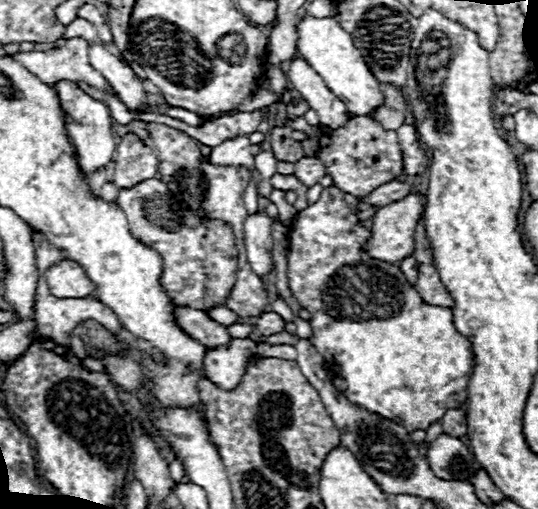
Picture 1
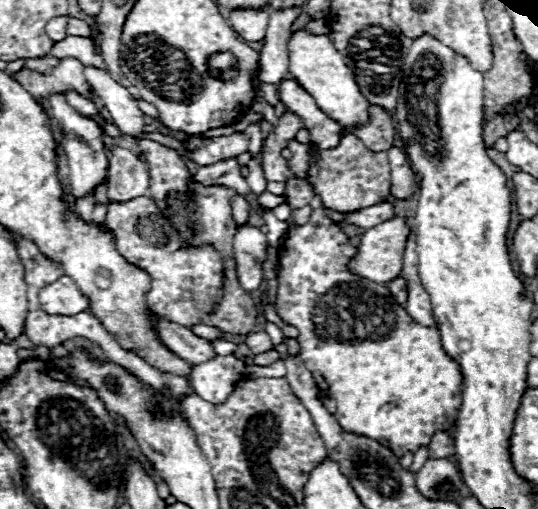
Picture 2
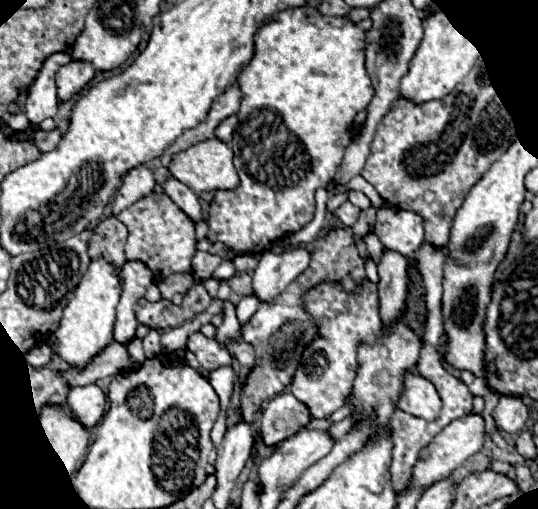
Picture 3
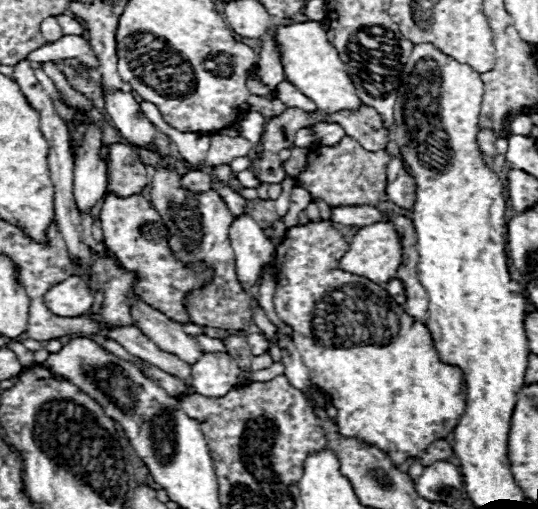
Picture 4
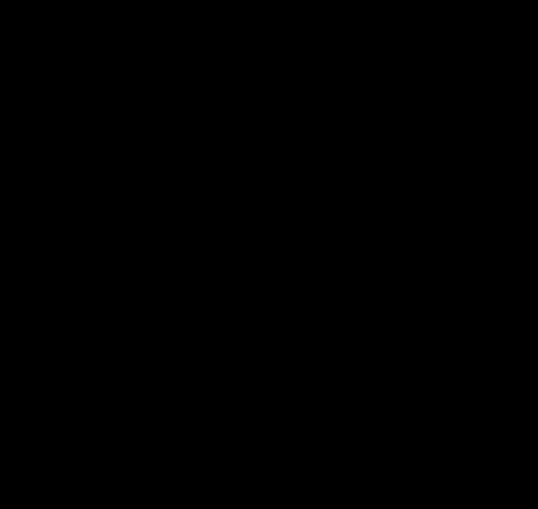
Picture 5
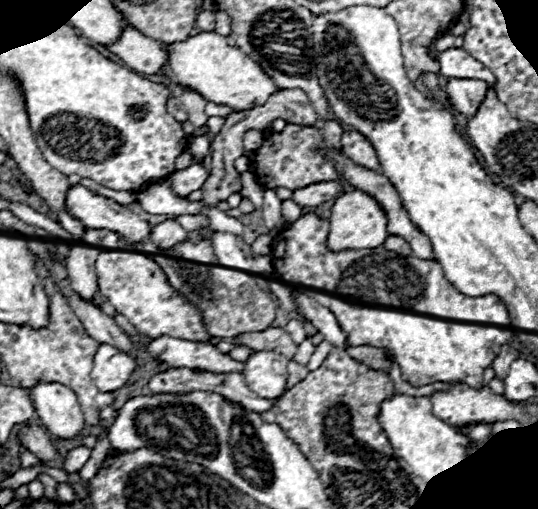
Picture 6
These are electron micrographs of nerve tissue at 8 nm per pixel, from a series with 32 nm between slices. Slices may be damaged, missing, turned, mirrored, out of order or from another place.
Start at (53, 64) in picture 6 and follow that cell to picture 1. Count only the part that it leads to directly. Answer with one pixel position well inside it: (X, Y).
(183, 11)

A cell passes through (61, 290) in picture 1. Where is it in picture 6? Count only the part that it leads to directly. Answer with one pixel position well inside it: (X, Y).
(112, 369)

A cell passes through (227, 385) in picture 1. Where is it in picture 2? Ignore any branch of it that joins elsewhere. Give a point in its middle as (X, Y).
(214, 381)

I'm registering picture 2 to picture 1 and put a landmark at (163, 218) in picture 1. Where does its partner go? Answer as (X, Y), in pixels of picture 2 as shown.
(154, 235)

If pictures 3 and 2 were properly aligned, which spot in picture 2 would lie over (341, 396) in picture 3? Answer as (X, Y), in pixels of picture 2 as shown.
(112, 234)

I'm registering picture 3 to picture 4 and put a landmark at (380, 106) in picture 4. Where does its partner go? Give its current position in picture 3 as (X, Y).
(84, 247)

